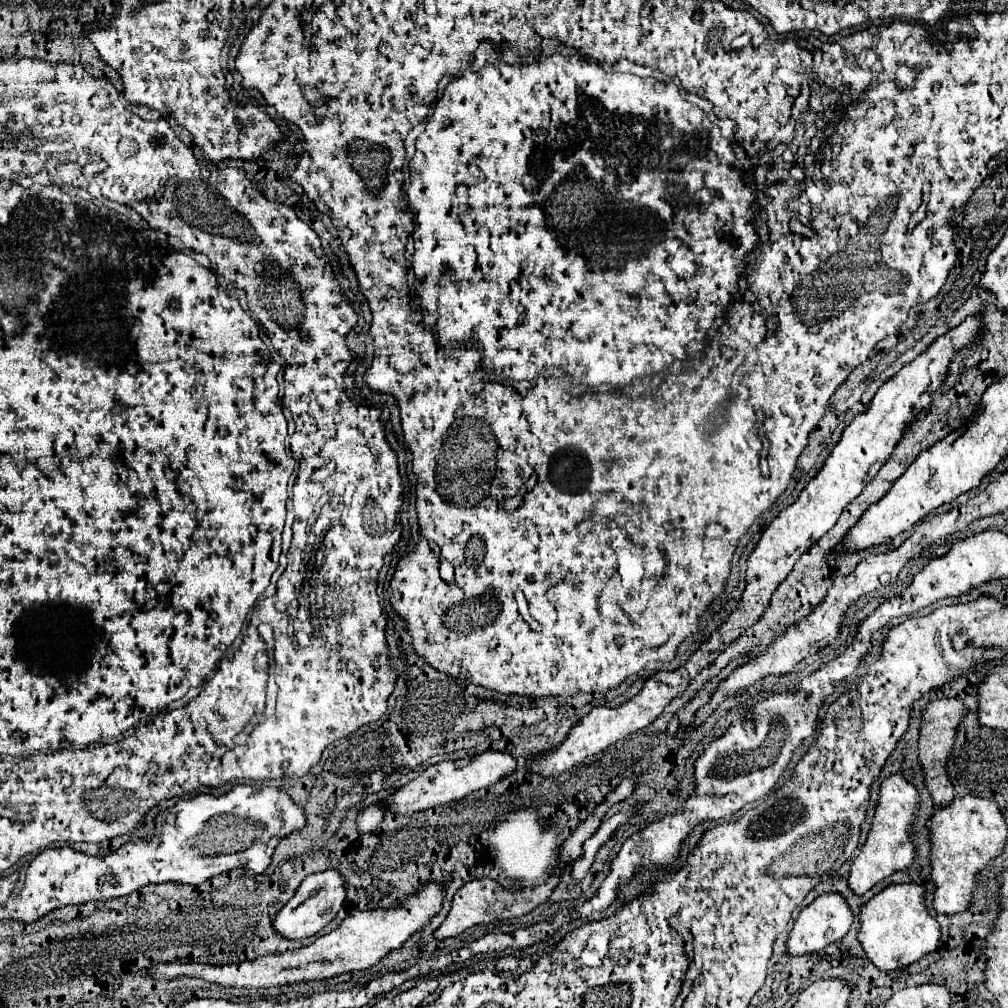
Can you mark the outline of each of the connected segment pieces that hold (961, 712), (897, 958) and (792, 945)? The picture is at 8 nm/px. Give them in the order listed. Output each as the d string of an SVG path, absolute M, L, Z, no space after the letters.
M940 699L940 701L932 701L926 711L922 713L922 727L920 727L920 763L924 767L924 775L926 775L926 785L932 793L934 803L940 805L950 805L956 797L954 793L954 783L948 777L946 771L946 757L950 753L950 749L954 747L956 741L956 733L958 733L958 725L966 719L966 711L968 707L962 703L962 699Z
M898 883L898 885L888 885L886 889L882 889L878 895L874 895L866 905L862 905L860 911L860 929L858 929L858 941L864 947L868 959L882 971L894 971L900 967L906 967L914 961L918 961L920 957L936 951L936 947L940 945L940 923L928 913L926 903L926 889L922 885L916 883Z
M828 891L822 893L820 897L816 897L808 907L804 907L790 931L790 937L786 941L788 945L788 953L790 955L804 955L804 953L816 953L822 951L824 947L828 947L834 941L840 941L852 927L854 923L854 913L846 901L846 897L842 897L838 891Z

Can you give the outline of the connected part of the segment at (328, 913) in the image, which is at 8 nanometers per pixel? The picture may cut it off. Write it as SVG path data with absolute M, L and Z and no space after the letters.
M322 871L322 873L308 875L298 887L298 891L294 893L294 897L280 909L280 913L276 913L276 917L272 919L272 927L284 939L292 939L292 941L308 939L316 935L320 929L324 929L336 917L336 913L344 903L344 897L346 897L346 889L340 873Z

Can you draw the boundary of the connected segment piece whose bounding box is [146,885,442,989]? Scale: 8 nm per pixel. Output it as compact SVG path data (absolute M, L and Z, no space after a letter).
M426 885L420 893L408 897L396 909L378 909L378 911L360 911L348 915L338 929L318 937L314 943L286 951L282 955L266 955L254 961L244 961L236 965L208 965L208 963L158 963L148 967L148 977L152 981L172 981L178 977L196 977L220 987L248 987L248 989L270 989L270 987L284 987L296 985L306 981L330 979L342 973L360 971L376 965L384 955L392 949L398 949L414 931L422 929L434 913L442 907L442 887L440 885Z

